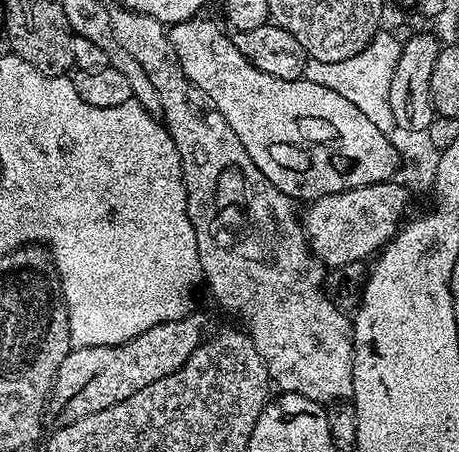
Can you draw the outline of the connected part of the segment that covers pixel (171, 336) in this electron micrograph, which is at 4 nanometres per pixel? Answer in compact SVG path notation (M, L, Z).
M192 313L184 319L153 325L153 329L145 329L145 333L137 333L137 337L116 347L75 347L57 369L46 414L55 418L55 427L64 427L73 421L81 421L81 417L101 413L101 409L109 409L133 397L133 393L141 393L145 385L153 385L153 381L177 373L204 342L206 331L206 317Z

